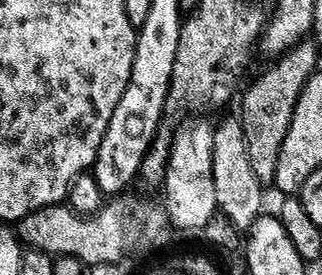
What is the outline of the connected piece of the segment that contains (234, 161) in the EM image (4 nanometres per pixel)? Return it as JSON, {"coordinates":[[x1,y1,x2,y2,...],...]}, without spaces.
{"coordinates":[[236,114,229,115,226,119,216,120,211,139,211,181,215,181,215,201,218,212,227,216,239,229,248,229,258,215,262,214,263,185,251,170,251,160,247,154,247,137,243,137,243,125]]}

